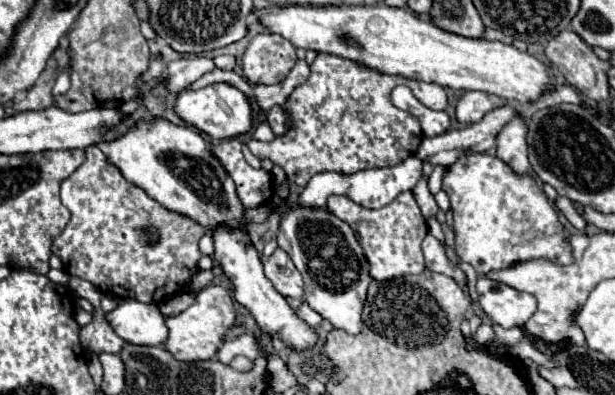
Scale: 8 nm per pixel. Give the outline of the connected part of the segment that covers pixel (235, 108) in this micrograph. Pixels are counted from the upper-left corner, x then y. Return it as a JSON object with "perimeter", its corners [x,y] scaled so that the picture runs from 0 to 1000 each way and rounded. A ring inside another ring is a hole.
{"perimeter":[[[350,210],[350,215],[337,215],[330,225],[320,225],[320,230],[294,230],[288,241],[285,281],[301,311],[320,322],[324,332],[330,332],[350,352],[389,347],[411,327],[411,281],[408,281],[405,251],[398,246],[395,230],[389,230],[385,220],[379,220],[372,210]]]}

